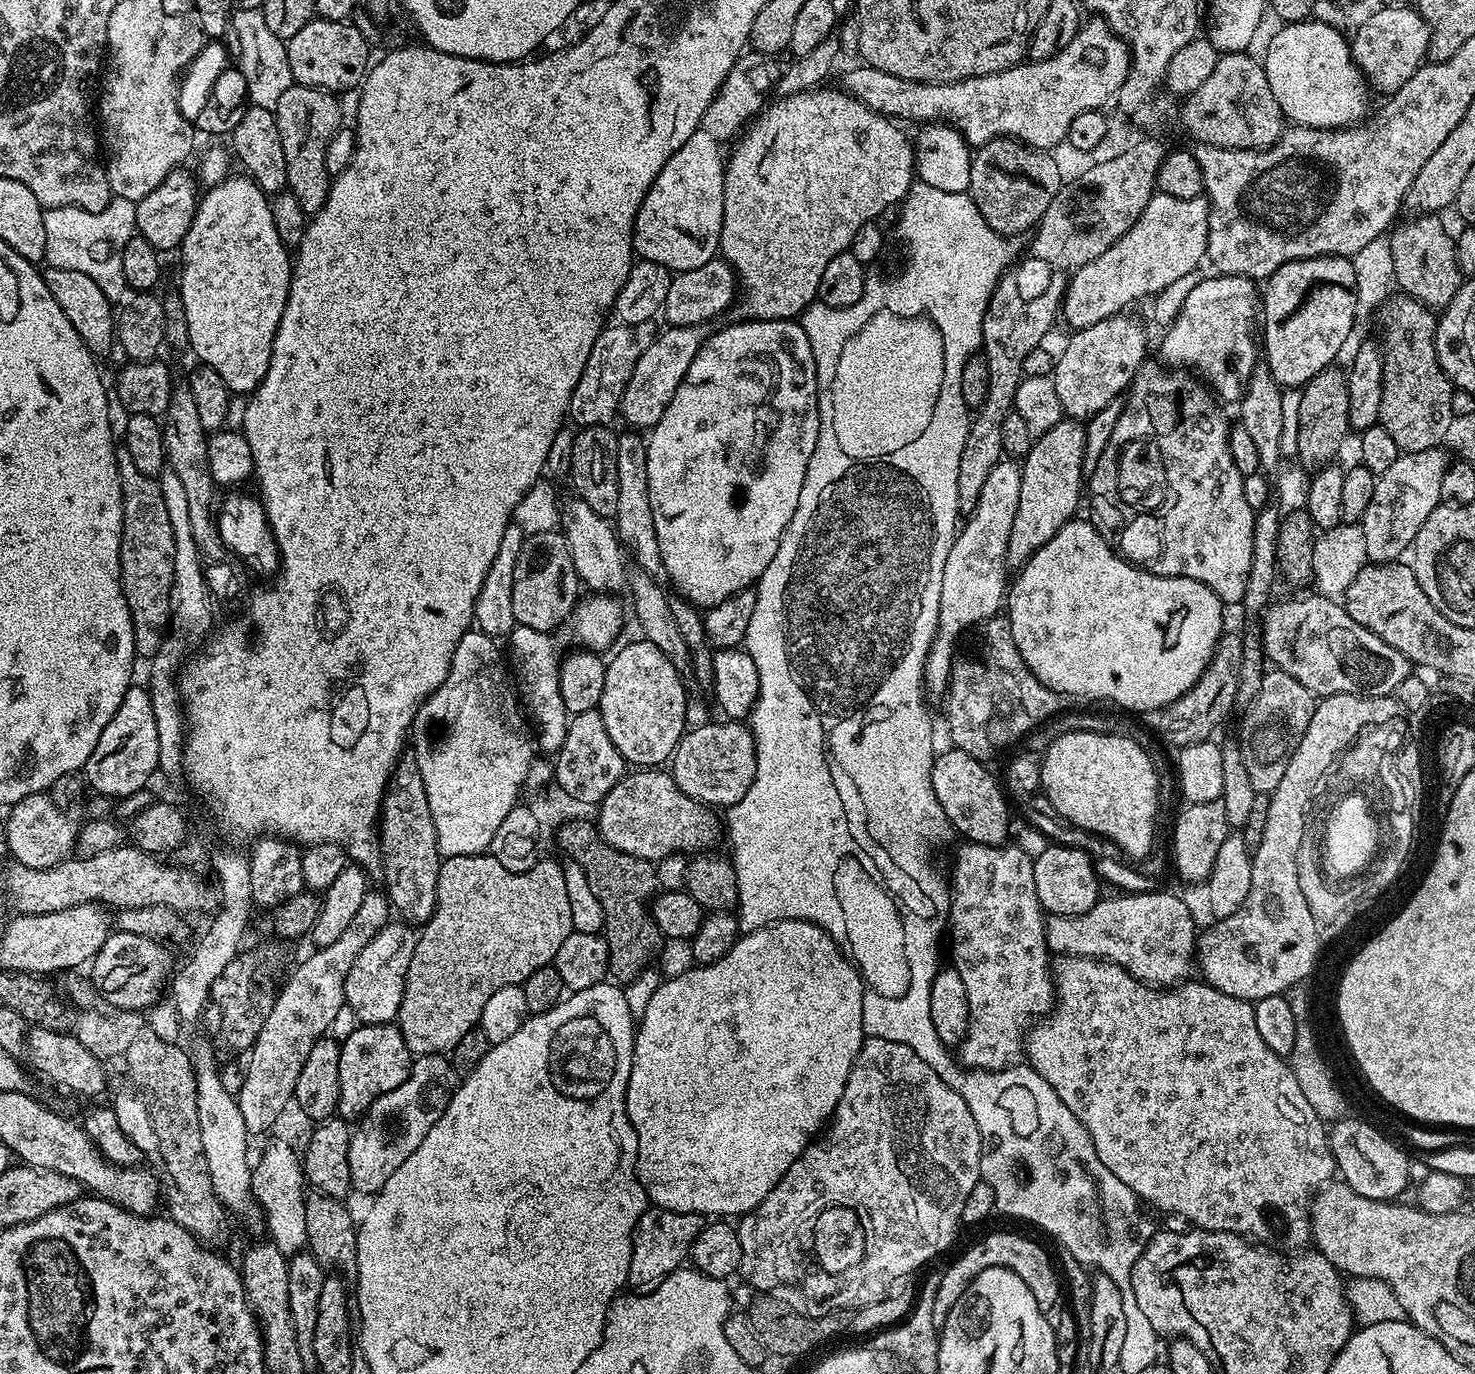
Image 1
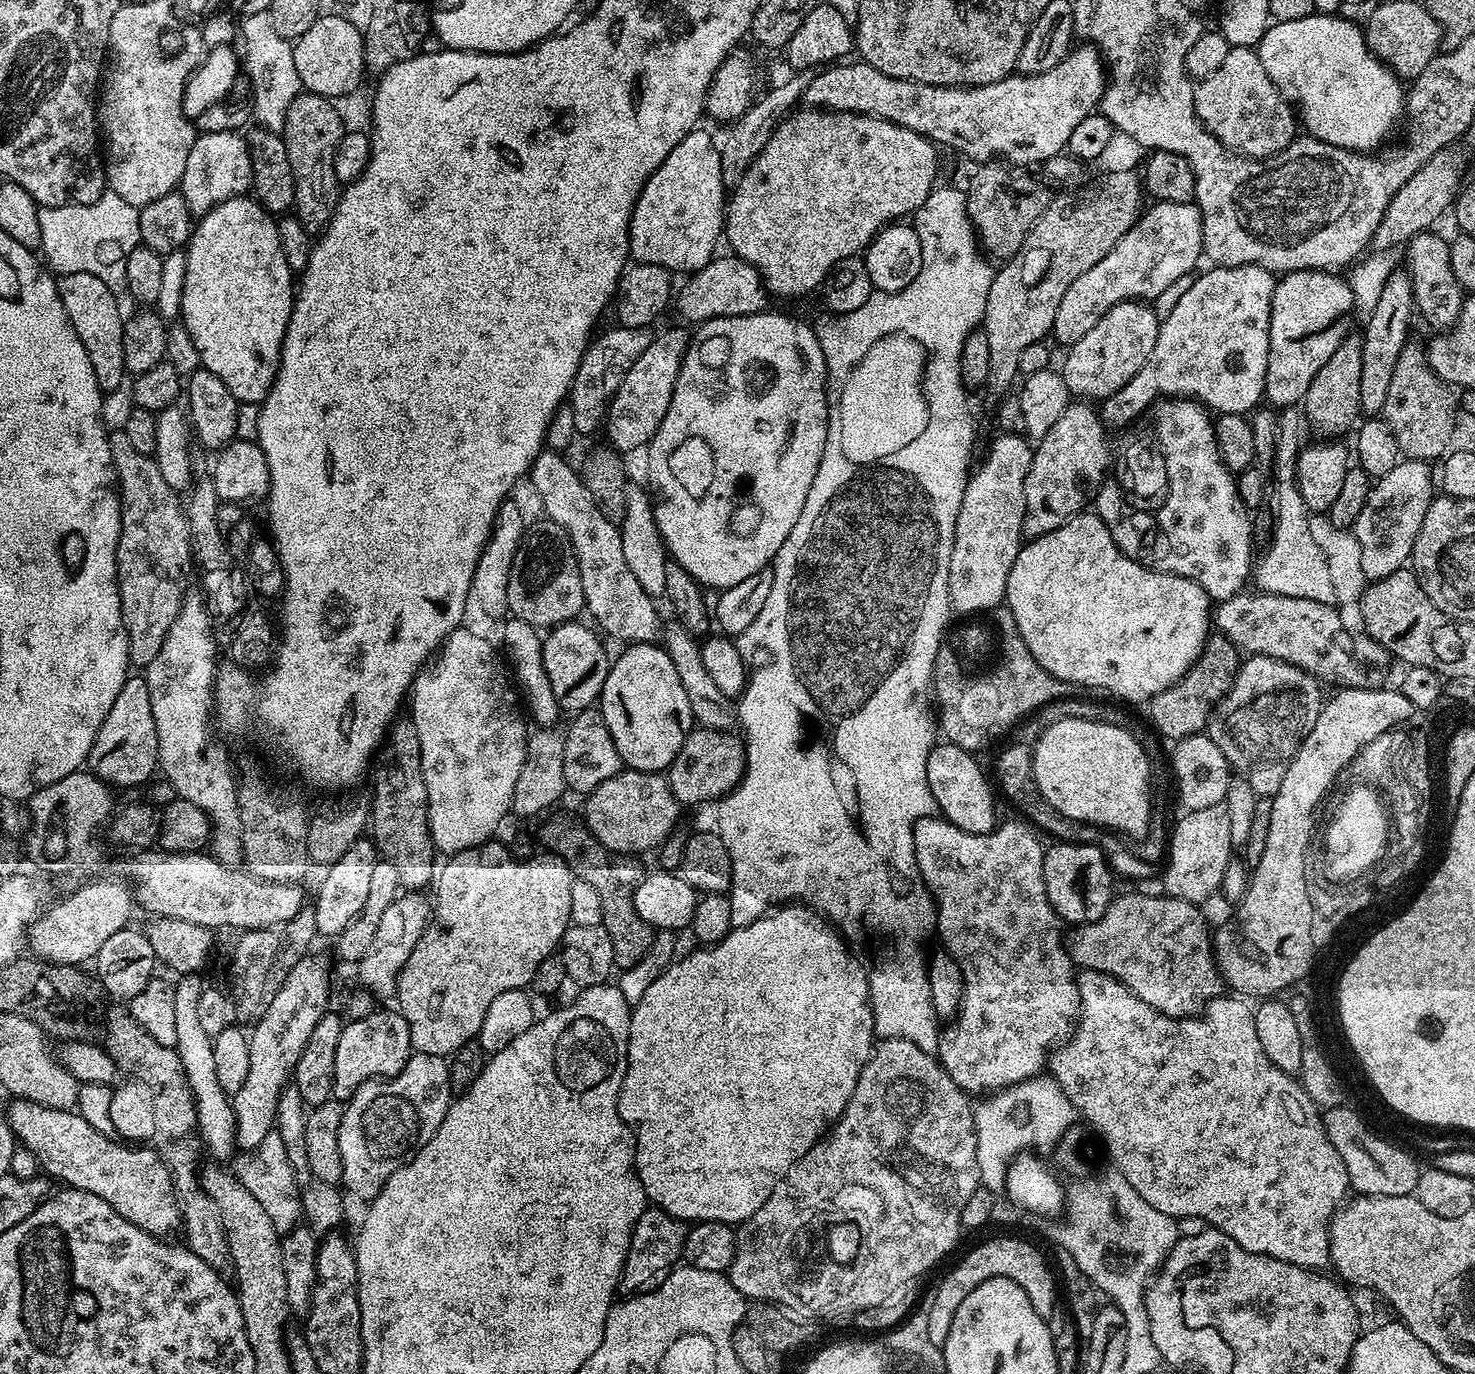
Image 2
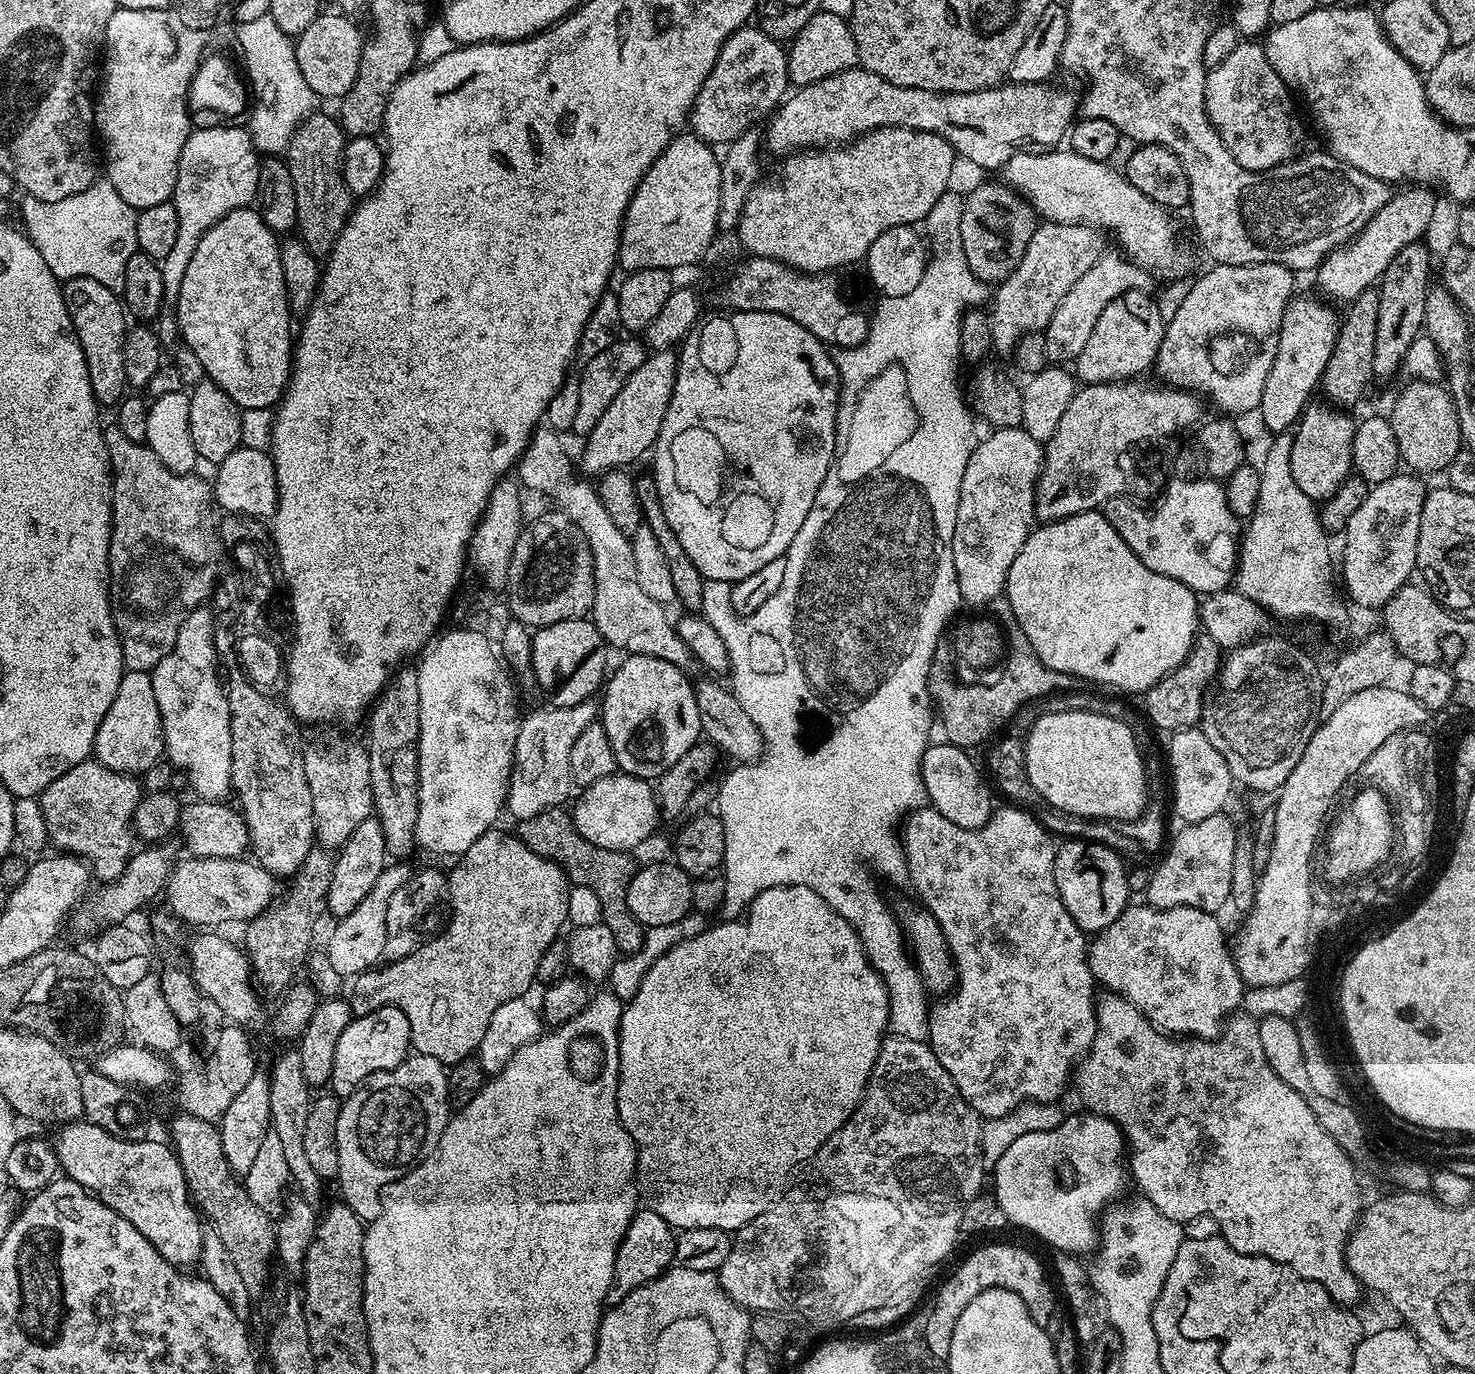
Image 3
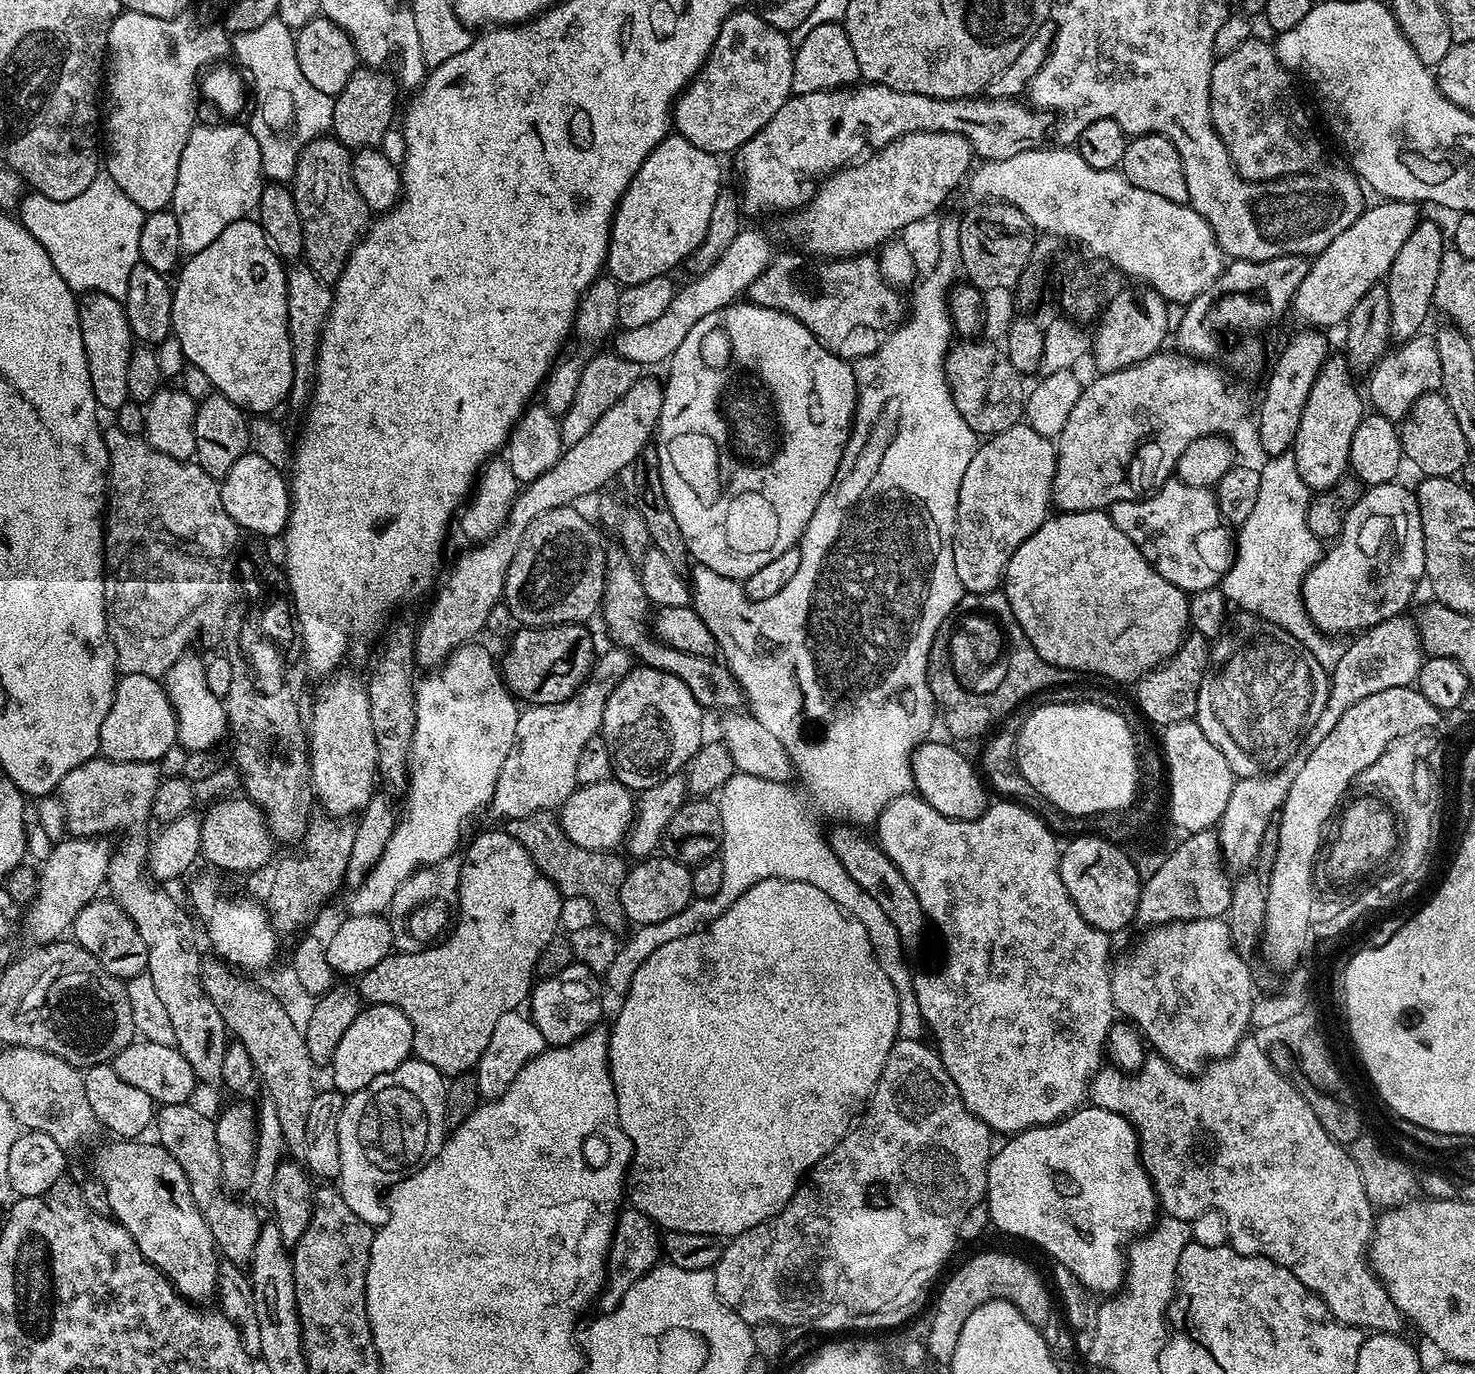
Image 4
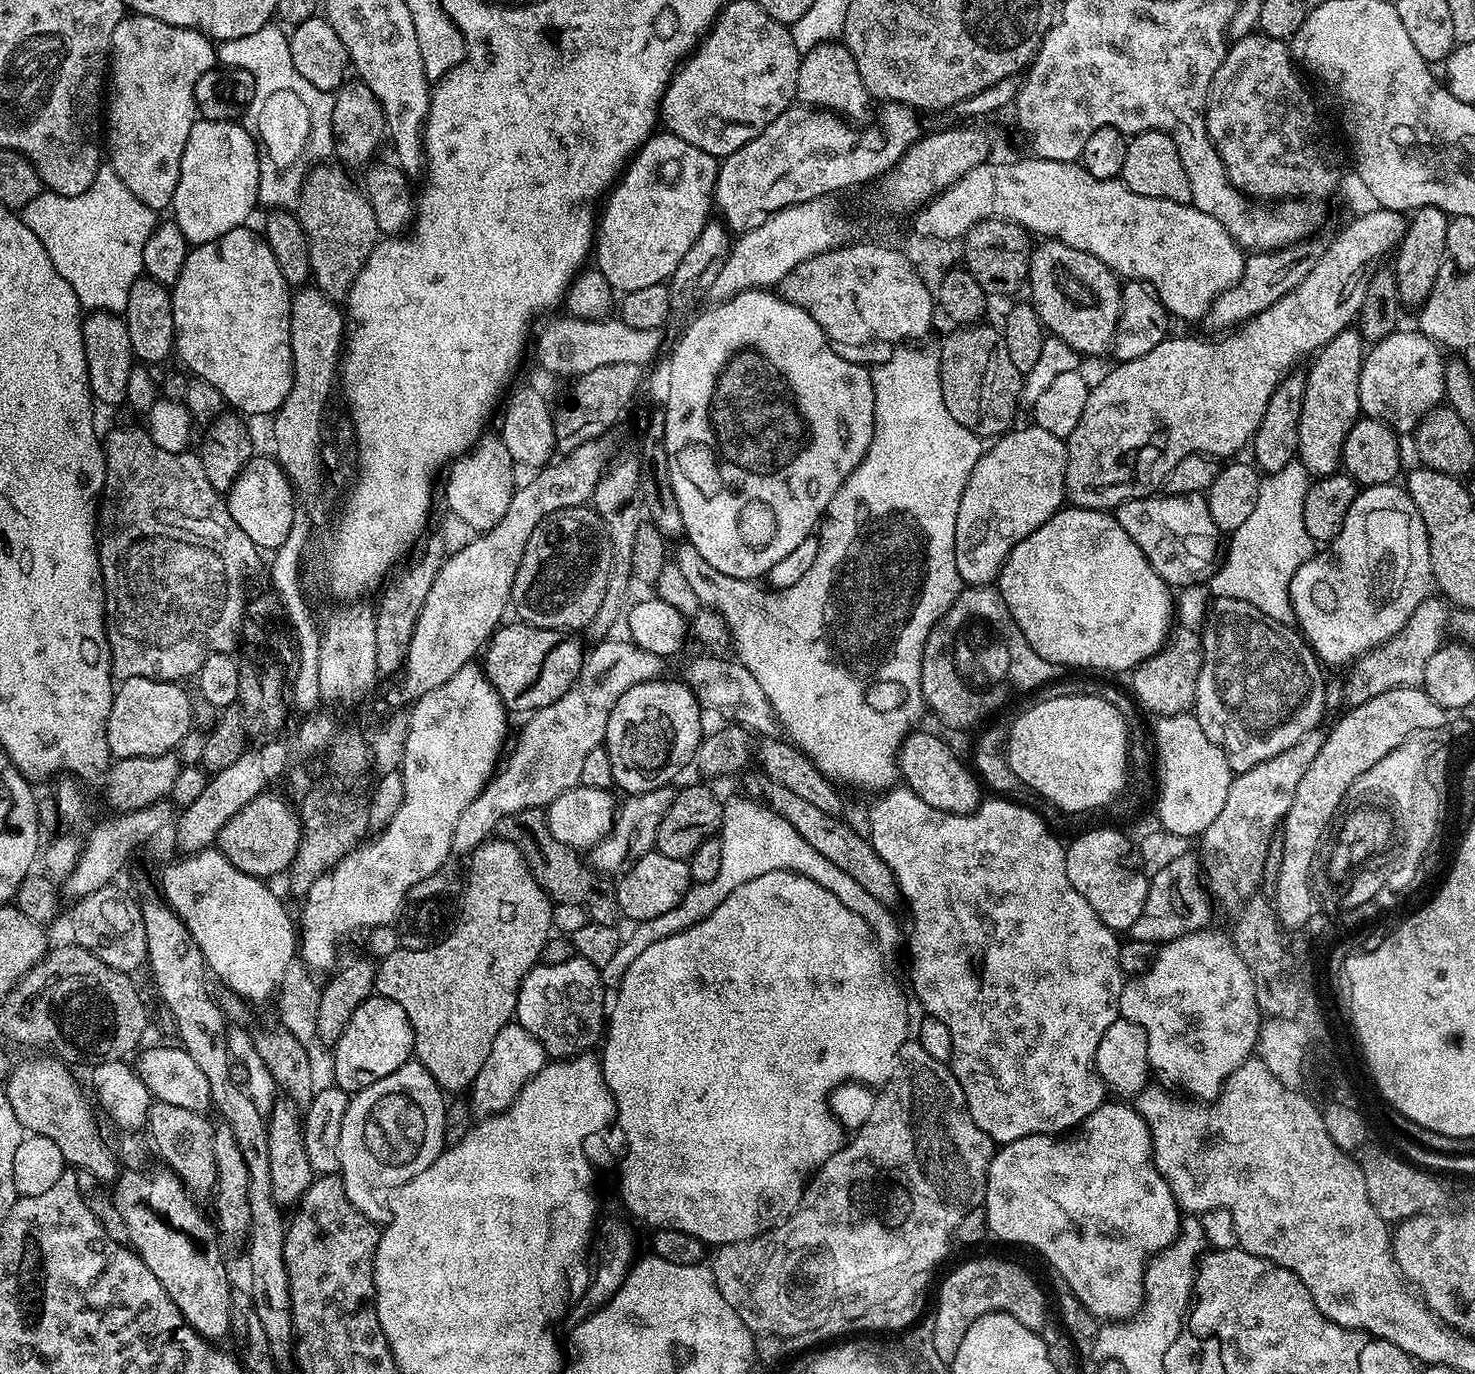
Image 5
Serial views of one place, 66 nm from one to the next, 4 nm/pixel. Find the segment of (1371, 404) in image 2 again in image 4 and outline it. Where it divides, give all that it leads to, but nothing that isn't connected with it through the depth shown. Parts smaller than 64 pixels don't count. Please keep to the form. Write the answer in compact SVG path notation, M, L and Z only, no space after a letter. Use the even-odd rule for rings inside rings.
M1428 218L1421 219L1414 226L1414 234L1406 238L1402 250L1398 250L1398 258L1390 266L1386 277L1386 285L1390 296L1390 332L1391 339L1396 342L1409 340L1412 336L1421 335L1424 323L1428 320L1428 311L1433 311L1434 290L1438 286L1438 270L1442 270L1442 254L1446 251L1446 232Z

